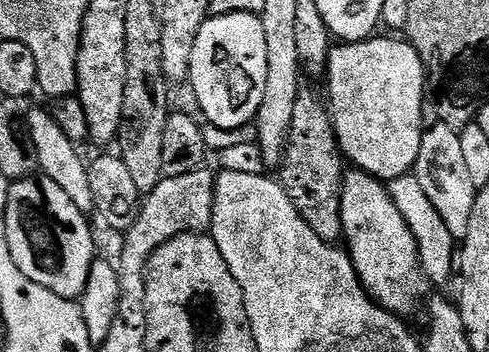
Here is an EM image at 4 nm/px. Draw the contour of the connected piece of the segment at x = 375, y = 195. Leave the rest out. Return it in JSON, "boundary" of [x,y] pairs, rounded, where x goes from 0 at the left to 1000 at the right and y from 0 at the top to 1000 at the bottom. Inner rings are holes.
{"boundary":[[[710,480],[699,534],[699,619],[703,699],[751,835],[796,892],[851,889],[855,866],[873,855],[883,813],[863,770],[851,682],[826,614],[818,614],[791,520],[742,483]]]}

